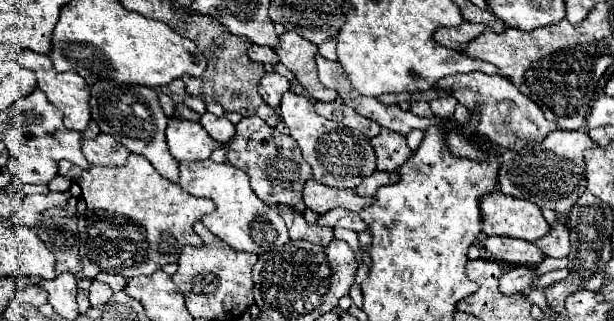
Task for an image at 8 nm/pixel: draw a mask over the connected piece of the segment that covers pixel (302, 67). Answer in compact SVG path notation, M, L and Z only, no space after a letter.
M286 31L280 35L280 47L274 49L276 55L280 57L280 63L286 65L298 83L316 99L316 101L334 101L338 95L330 89L326 89L318 81L318 71L316 71L316 61L314 55L318 53L318 47L298 33Z

